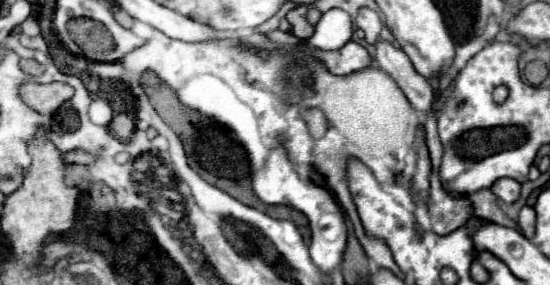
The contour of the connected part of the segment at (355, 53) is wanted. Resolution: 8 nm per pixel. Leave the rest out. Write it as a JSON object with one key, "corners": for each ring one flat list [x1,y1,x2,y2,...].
{"corners":[[350,40,340,50,332,50,332,52,314,50,314,54,326,64,326,68,332,74,350,74,350,72,364,70,372,64,372,56,368,54,368,50,354,40]]}

